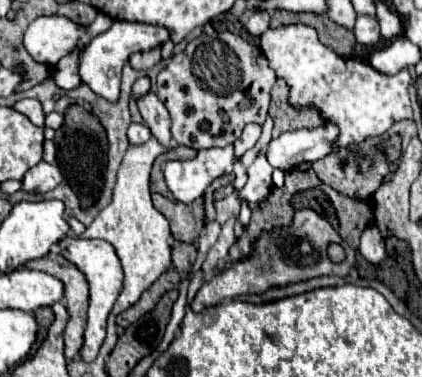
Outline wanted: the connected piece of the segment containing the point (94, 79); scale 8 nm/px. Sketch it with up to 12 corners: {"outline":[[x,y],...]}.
{"outline":[[114,21],[80,55],[80,79],[118,101],[132,53],[150,51],[170,31]]}

